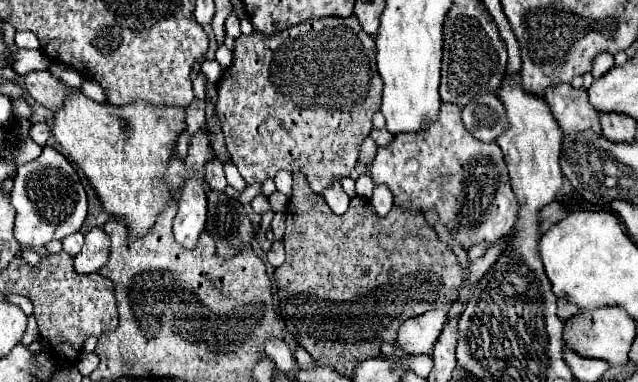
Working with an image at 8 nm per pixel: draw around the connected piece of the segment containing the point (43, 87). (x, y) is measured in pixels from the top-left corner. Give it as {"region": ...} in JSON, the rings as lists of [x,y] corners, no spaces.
{"region":[[[42,70],[42,72],[28,72],[24,76],[24,90],[42,106],[56,110],[72,88],[60,86],[60,82],[52,80],[52,74],[48,70]]]}

